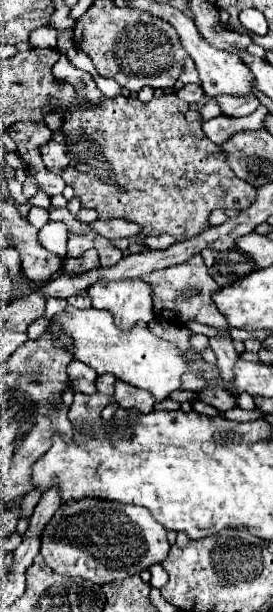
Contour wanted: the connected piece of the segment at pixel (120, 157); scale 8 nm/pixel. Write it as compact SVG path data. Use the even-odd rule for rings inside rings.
M66 56L54 66L54 74L62 76L74 86L76 98L70 104L70 112L62 120L58 132L40 146L46 168L60 174L80 198L82 208L94 208L102 220L124 218L144 226L148 236L170 234L176 242L188 240L208 230L208 216L216 208L248 208L256 198L256 188L236 178L230 166L224 162L222 150L204 134L200 124L192 124L184 118L190 110L188 102L180 100L172 92L164 92L160 98L140 102L136 96L106 98L88 72L82 72L70 64ZM84 104L96 104L96 108L80 110Z

